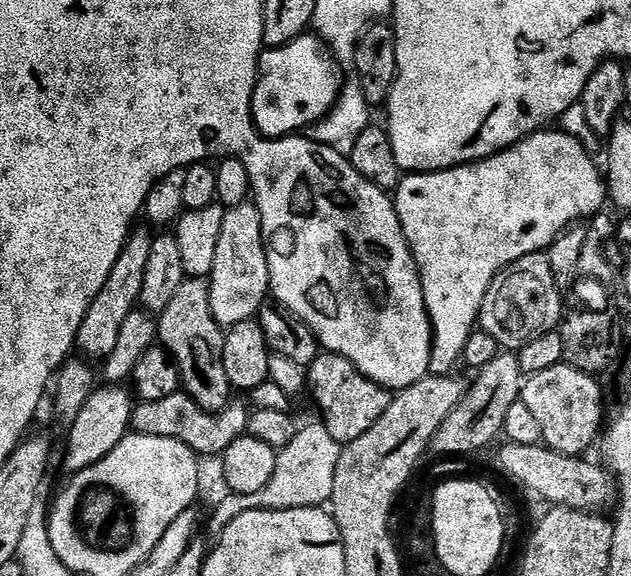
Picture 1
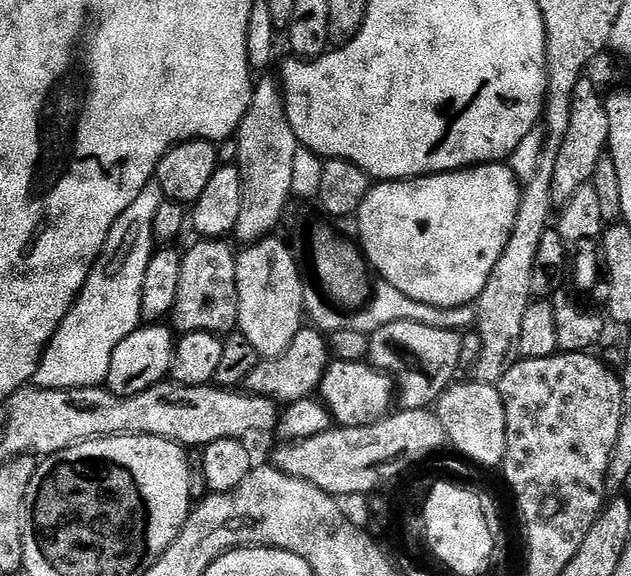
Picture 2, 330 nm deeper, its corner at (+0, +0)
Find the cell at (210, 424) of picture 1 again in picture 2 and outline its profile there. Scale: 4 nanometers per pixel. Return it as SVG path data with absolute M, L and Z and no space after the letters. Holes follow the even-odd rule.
M304 326L298 334L294 334L294 342L290 342L289 348L284 353L253 363L242 384L253 396L265 396L276 401L277 405L287 406L293 400L305 399L311 393L308 392L311 388L313 391L314 385L329 363L329 337L314 327Z

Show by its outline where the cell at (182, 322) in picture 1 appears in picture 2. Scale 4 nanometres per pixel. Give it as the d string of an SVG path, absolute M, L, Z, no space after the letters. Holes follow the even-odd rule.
M200 238L195 242L197 244L180 257L181 273L178 274L178 296L174 298L170 324L180 334L185 332L224 334L236 324L237 253L234 248L232 252L231 246L228 245L229 241L224 238L218 240Z

